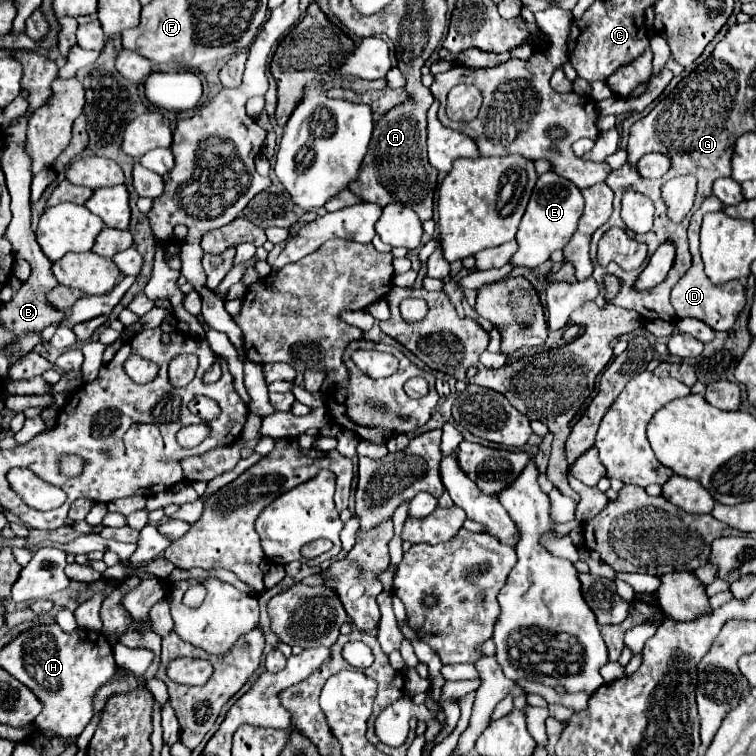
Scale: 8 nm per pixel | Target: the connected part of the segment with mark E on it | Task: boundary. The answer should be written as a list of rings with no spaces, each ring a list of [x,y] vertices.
[[[552,171],[540,175],[532,191],[532,197],[528,201],[526,213],[518,225],[518,233],[516,233],[518,251],[512,255],[510,265],[532,269],[546,263],[556,249],[564,249],[564,245],[570,241],[578,225],[578,219],[582,215],[582,209],[584,209],[584,199],[574,183],[562,179]]]

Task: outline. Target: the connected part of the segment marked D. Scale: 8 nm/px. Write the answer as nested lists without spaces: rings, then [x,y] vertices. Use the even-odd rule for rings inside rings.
[[[710,195],[704,199],[702,207],[692,215],[690,227],[688,227],[688,239],[690,239],[690,253],[692,253],[692,267],[690,271],[686,271],[686,275],[674,285],[672,289],[672,305],[676,309],[676,315],[682,317],[696,317],[700,321],[704,321],[706,325],[710,325],[714,331],[728,331],[734,321],[738,319],[740,311],[746,305],[746,297],[744,297],[744,287],[740,281],[728,281],[726,285],[714,285],[706,275],[704,275],[704,267],[702,267],[702,259],[700,259],[700,251],[698,251],[698,231],[702,225],[702,217],[708,211],[722,211],[724,205],[722,201],[718,201],[718,197]]]

